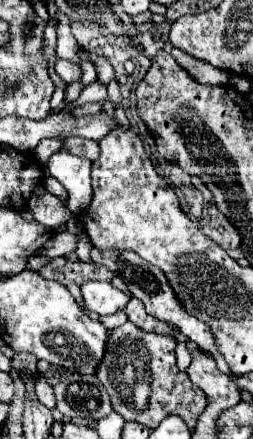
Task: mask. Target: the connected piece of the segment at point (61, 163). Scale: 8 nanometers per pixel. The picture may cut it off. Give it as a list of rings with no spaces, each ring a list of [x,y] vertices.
[[[56,151],[48,161],[50,175],[56,177],[68,191],[68,209],[78,215],[90,199],[92,199],[92,185],[90,185],[90,169],[92,161],[84,157],[70,155],[66,151]]]

